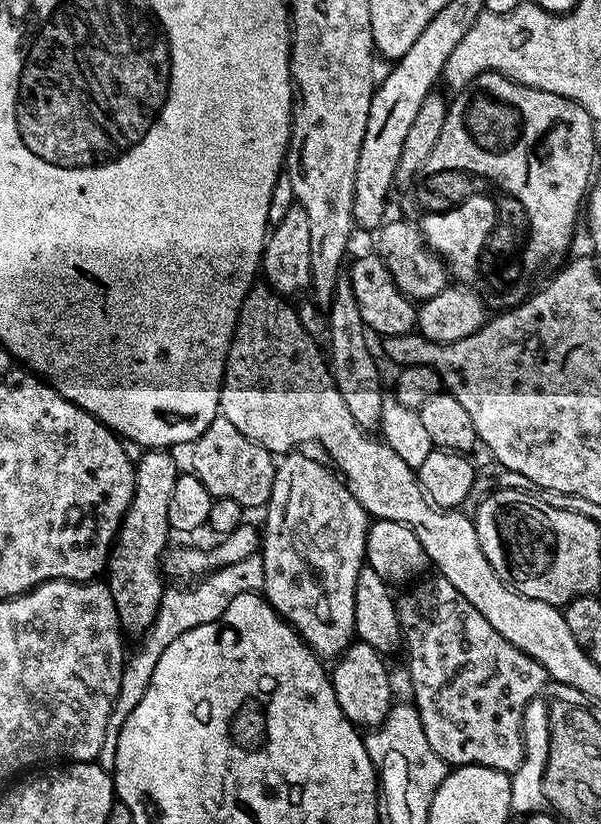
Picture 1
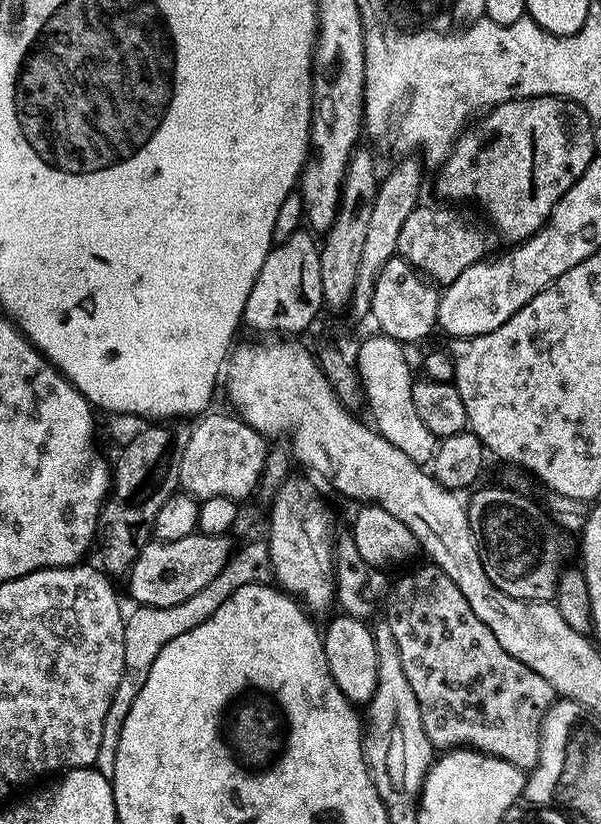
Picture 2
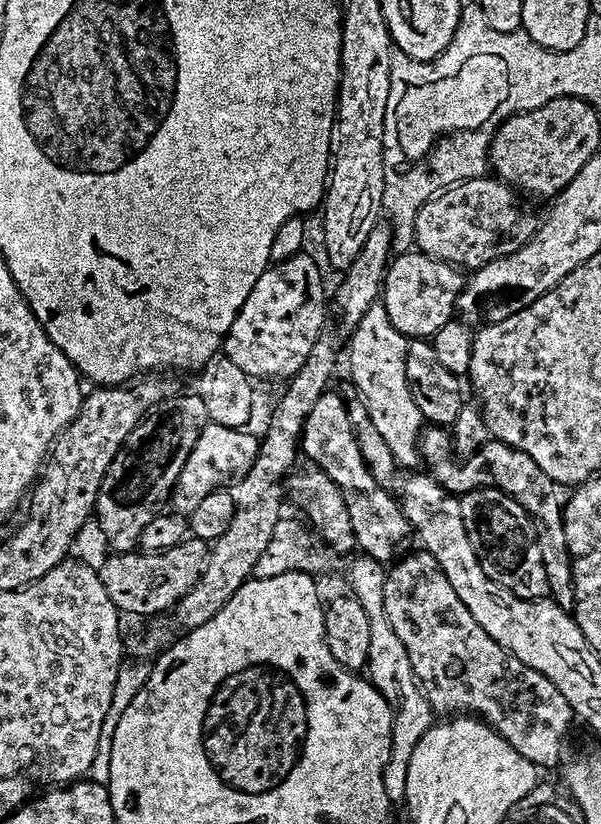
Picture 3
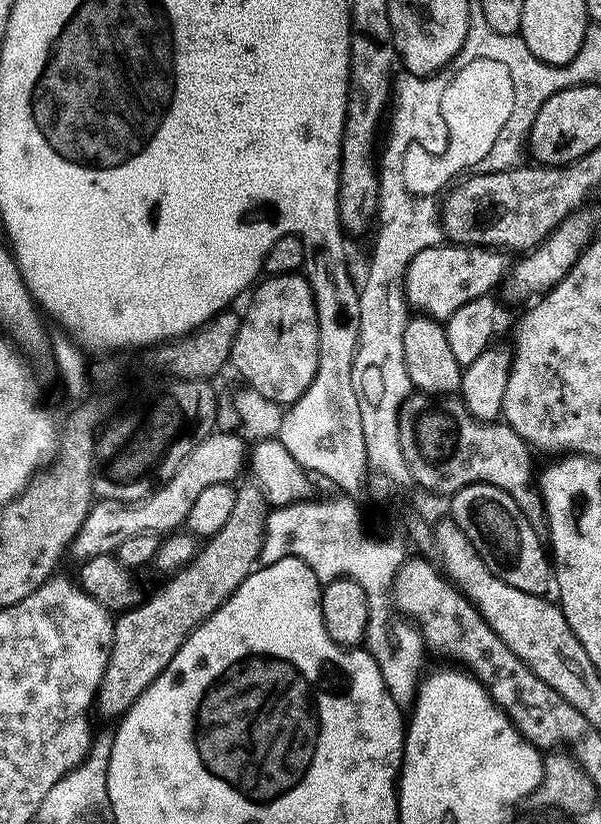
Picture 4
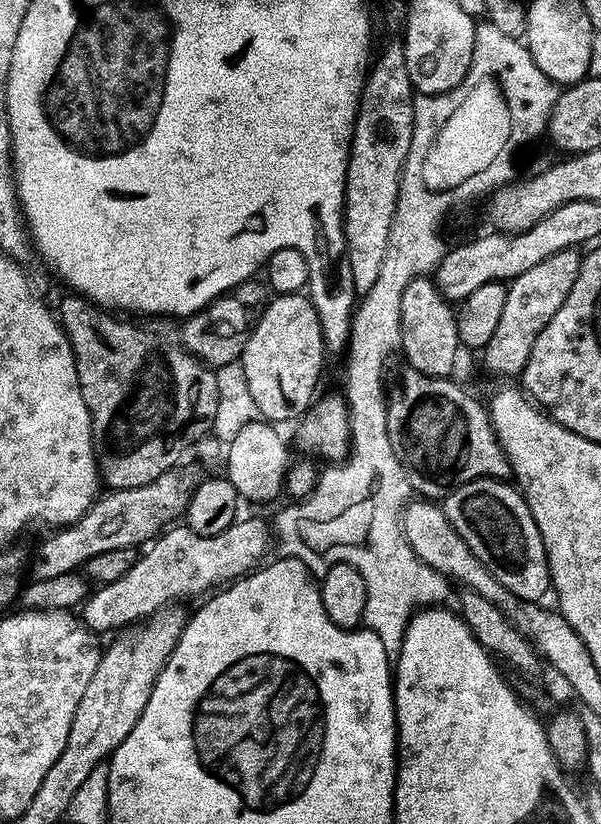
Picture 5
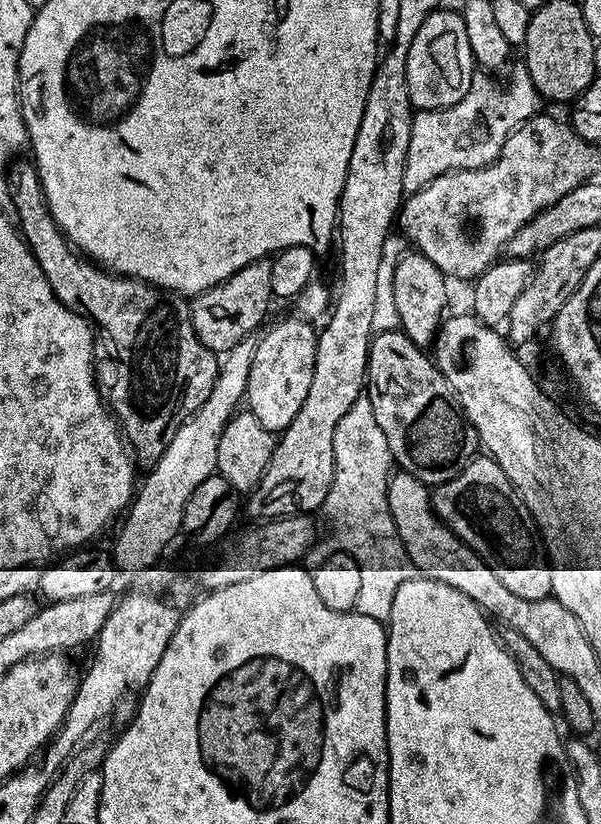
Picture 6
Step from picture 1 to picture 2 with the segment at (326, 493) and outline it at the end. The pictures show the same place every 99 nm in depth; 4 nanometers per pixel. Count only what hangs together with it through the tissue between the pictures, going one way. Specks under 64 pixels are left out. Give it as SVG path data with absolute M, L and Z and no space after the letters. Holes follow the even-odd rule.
M296 474L283 480L275 492L272 502L272 517L268 520L268 558L272 565L275 583L289 596L296 597L309 613L324 612L336 600L336 553L334 551L338 533L332 521L332 512L324 505L320 492L308 480Z

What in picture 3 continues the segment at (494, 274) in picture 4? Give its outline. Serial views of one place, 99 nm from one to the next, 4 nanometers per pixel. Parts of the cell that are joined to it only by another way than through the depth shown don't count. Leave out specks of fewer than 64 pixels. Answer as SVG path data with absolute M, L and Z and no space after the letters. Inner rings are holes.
M409 250L393 255L384 279L382 303L394 330L409 338L430 338L453 320L465 283L465 273L456 265L430 258L419 250Z

